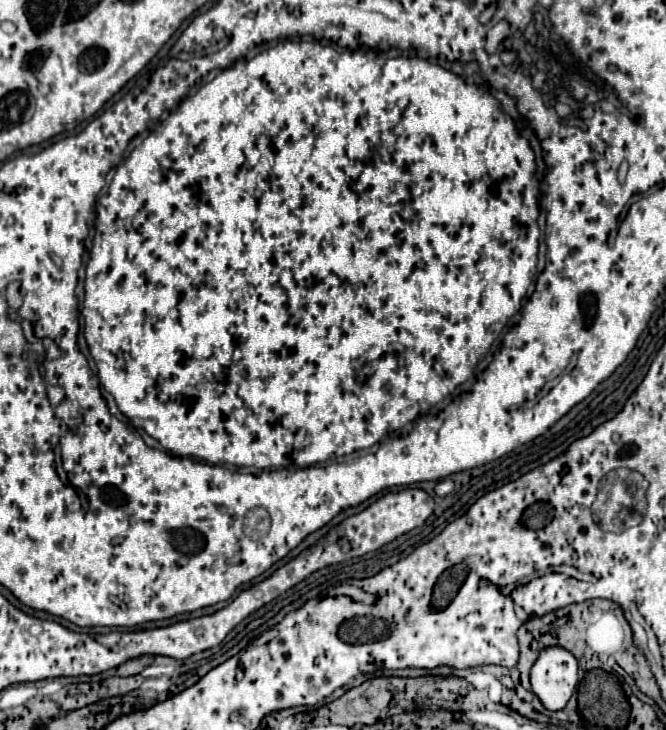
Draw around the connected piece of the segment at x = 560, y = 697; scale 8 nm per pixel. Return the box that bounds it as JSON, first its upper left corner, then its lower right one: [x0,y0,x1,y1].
[531,646,578,712]

